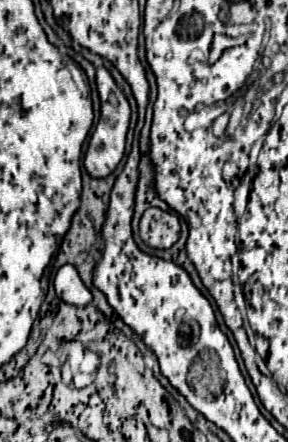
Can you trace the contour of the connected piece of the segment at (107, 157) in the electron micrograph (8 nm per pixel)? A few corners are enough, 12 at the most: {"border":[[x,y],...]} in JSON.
{"border":[[104,66],[102,112],[84,166],[106,178],[124,156],[130,104]]}

